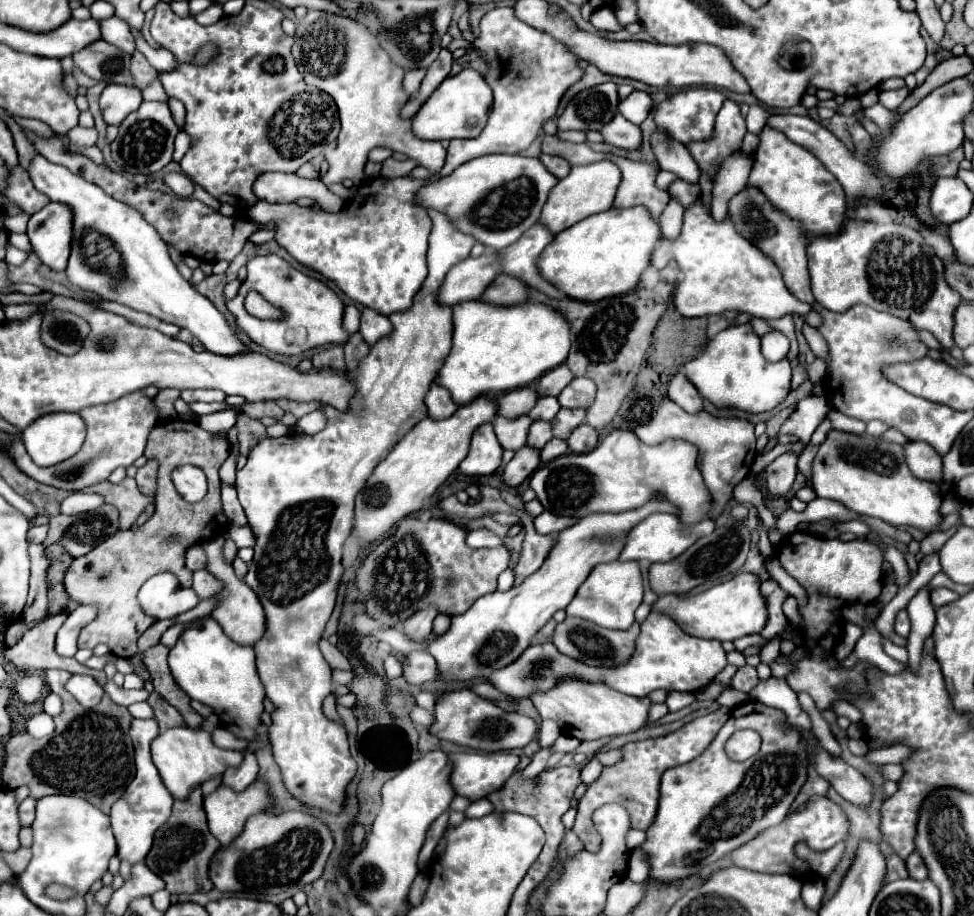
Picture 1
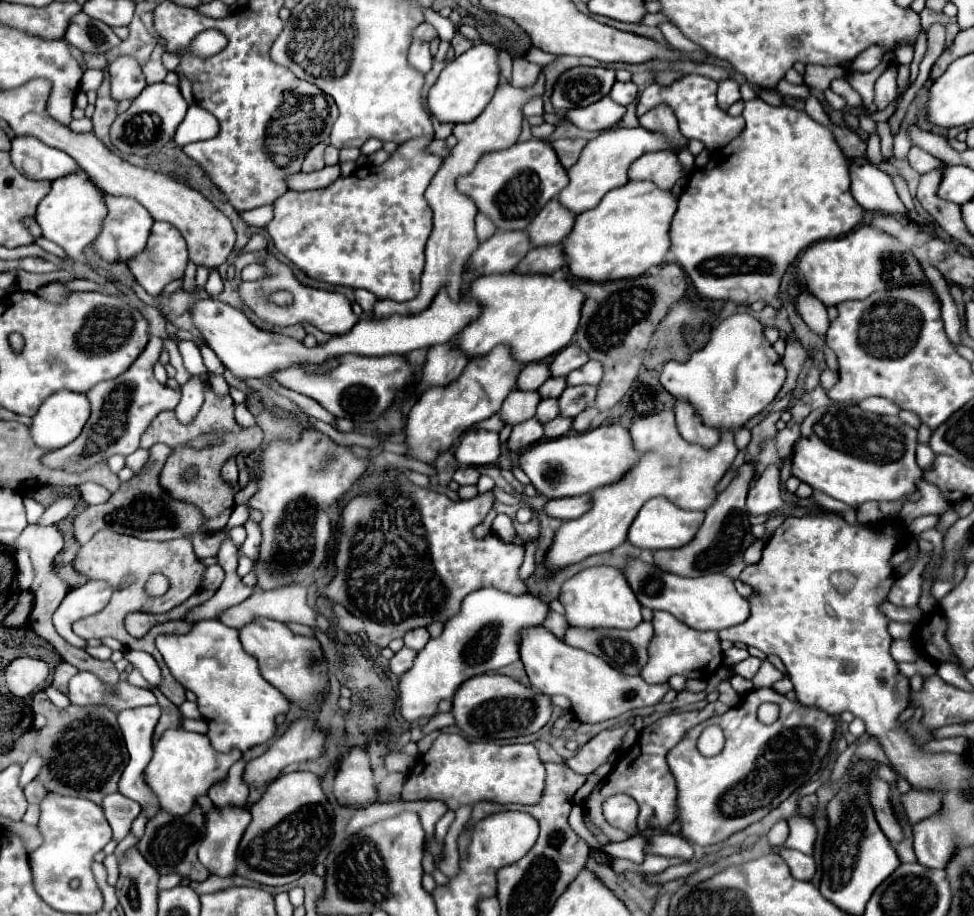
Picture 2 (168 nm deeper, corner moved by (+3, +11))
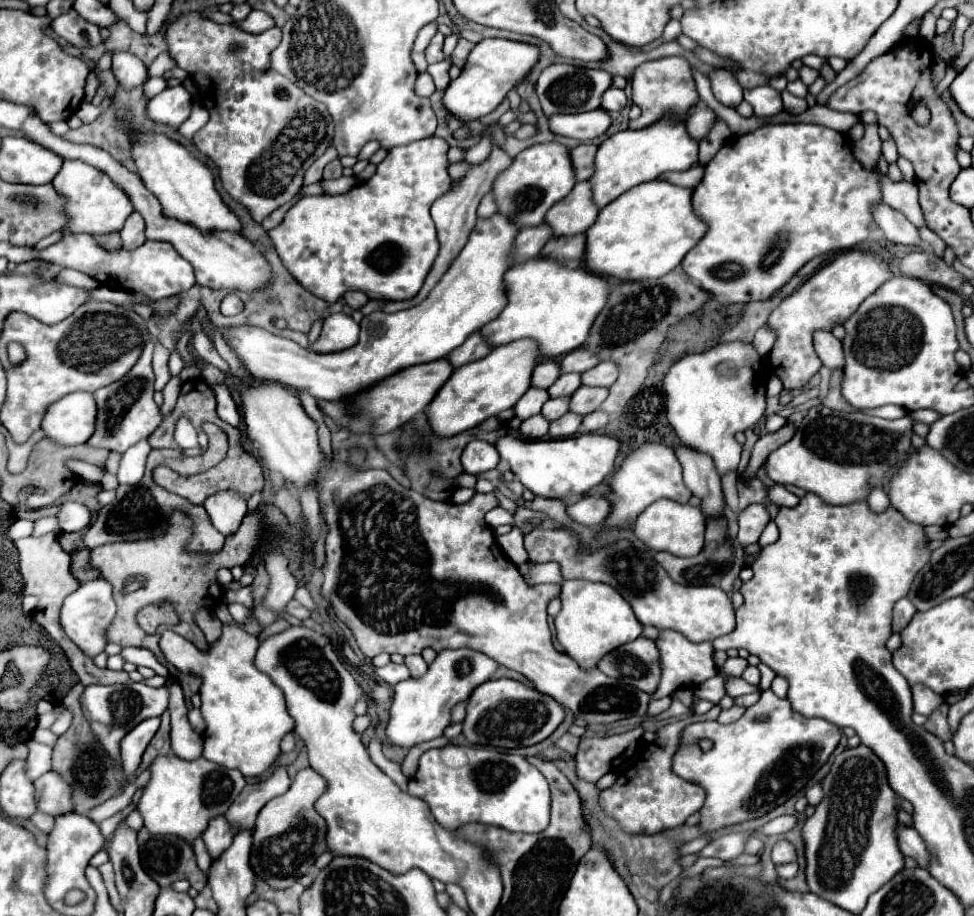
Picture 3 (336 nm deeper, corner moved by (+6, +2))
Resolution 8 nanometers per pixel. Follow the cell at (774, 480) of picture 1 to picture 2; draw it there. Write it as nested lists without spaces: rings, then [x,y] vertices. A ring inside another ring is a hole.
[[[770,464],[762,472],[762,476],[754,484],[754,488],[750,488],[748,500],[746,500],[746,508],[748,508],[750,514],[758,516],[758,514],[774,512],[780,506],[782,506],[782,498],[780,498],[780,468],[776,464]]]

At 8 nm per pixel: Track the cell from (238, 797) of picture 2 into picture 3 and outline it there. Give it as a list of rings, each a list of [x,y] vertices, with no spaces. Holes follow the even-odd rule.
[[[215,817],[215,821],[211,821],[207,831],[203,833],[203,841],[211,855],[211,861],[215,861],[231,845],[233,833],[235,833],[235,829],[231,829],[231,825],[225,821],[225,817]]]

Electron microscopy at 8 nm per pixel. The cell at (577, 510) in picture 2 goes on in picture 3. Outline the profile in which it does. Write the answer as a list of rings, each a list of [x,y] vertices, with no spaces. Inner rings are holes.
[[[585,495],[579,501],[571,503],[567,507],[567,513],[581,525],[589,525],[589,527],[599,527],[607,521],[609,513],[611,513],[611,503],[605,497],[597,497],[597,495]]]

